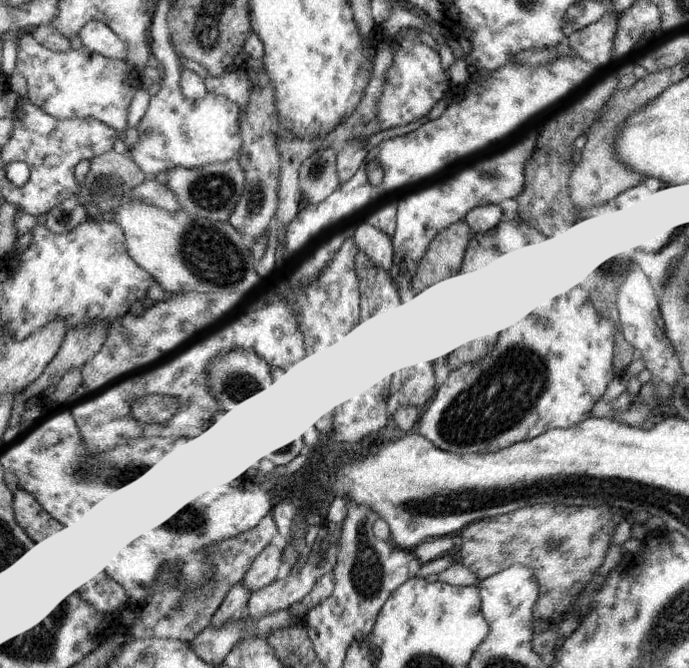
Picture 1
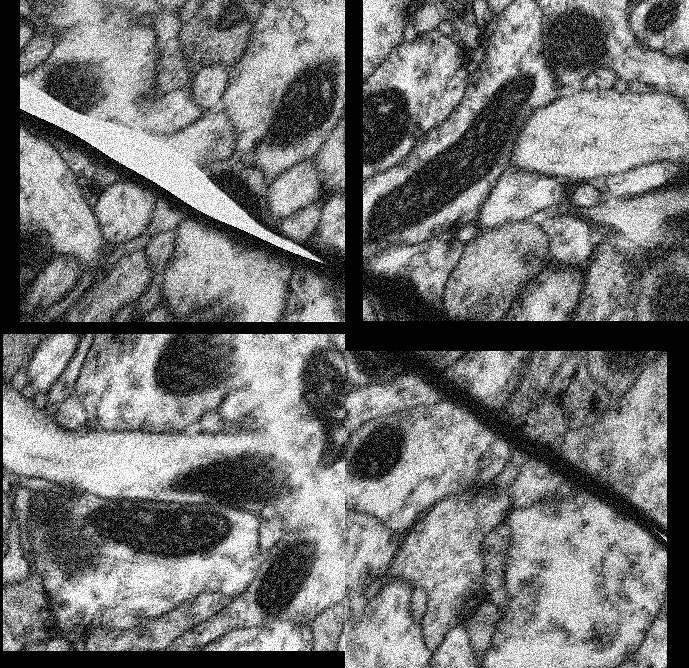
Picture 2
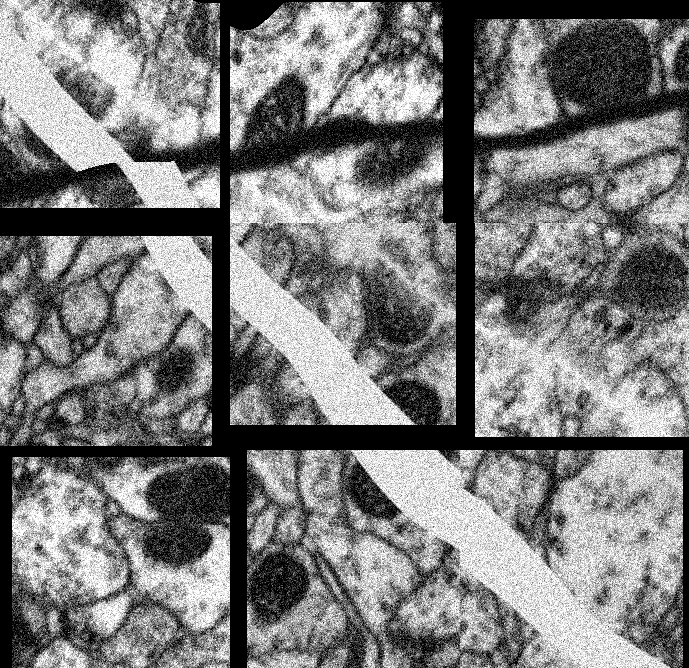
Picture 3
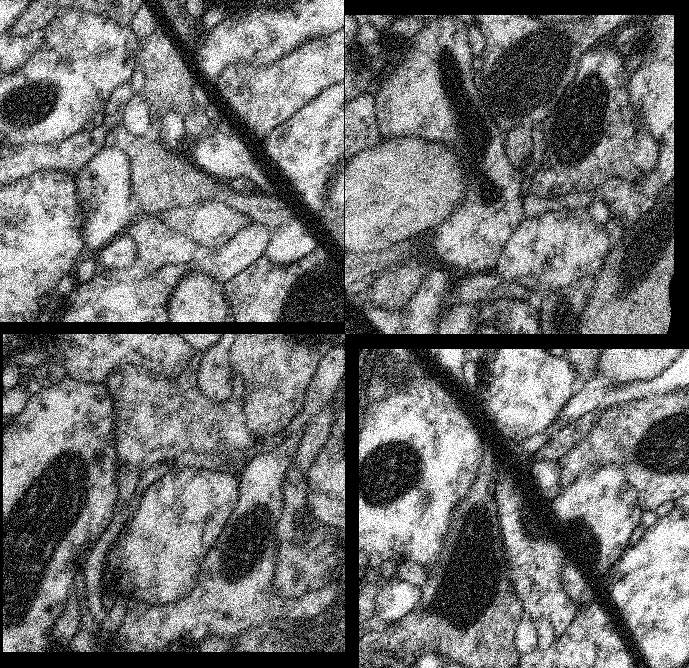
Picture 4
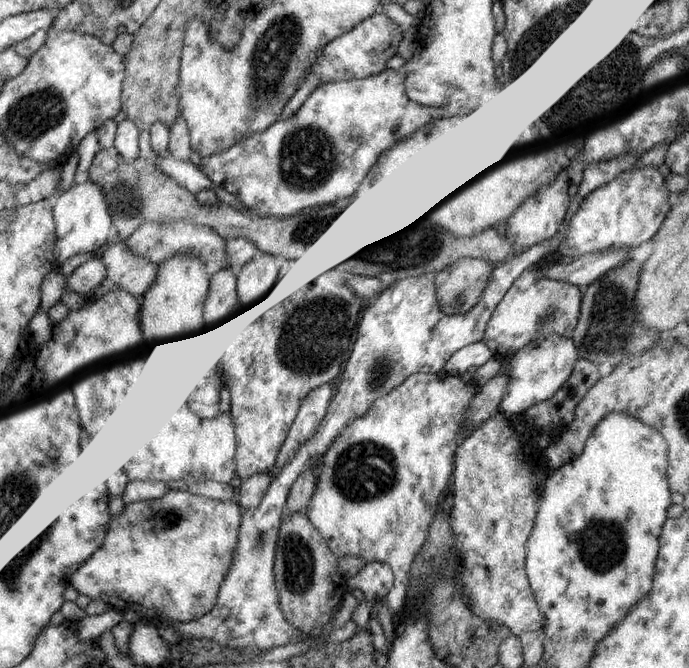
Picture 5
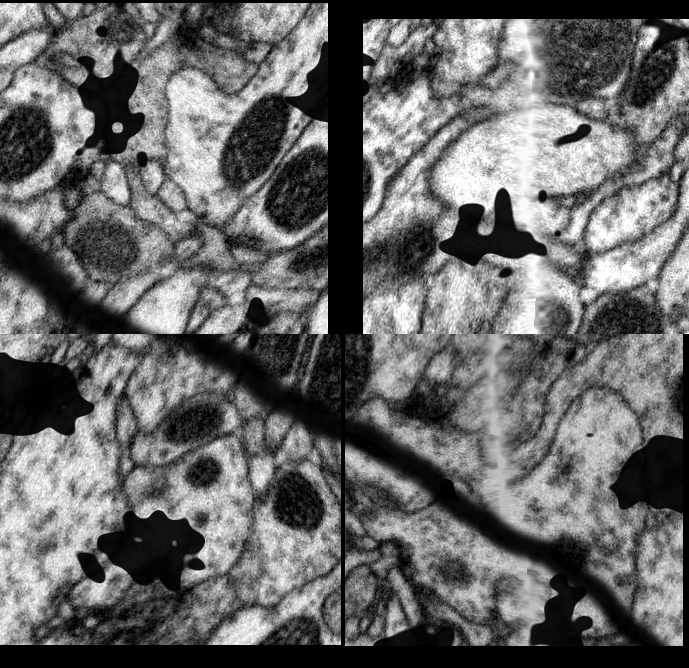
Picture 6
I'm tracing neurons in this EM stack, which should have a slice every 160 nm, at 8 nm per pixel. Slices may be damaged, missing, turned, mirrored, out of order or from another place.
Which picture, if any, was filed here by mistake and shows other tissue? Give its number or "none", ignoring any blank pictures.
none

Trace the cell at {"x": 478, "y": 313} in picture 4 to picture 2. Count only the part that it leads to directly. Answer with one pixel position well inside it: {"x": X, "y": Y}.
{"x": 574, "y": 242}

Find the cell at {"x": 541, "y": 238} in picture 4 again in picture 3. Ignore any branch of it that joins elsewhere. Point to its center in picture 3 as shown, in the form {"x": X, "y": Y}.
{"x": 629, "y": 189}

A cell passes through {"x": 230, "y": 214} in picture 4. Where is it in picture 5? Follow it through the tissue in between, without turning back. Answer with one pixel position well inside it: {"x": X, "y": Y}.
{"x": 153, "y": 241}

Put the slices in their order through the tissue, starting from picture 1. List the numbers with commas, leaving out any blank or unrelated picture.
1, 2, 3, 6, 5, 4

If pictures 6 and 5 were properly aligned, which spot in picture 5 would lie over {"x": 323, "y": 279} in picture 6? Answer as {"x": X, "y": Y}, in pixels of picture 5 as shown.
{"x": 375, "y": 270}

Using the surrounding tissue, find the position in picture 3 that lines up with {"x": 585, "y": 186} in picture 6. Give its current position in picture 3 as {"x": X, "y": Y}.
{"x": 592, "y": 154}

